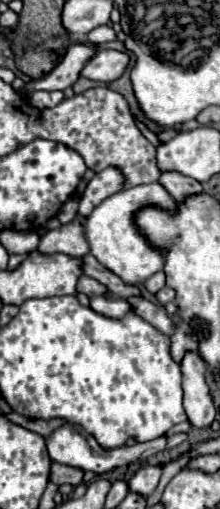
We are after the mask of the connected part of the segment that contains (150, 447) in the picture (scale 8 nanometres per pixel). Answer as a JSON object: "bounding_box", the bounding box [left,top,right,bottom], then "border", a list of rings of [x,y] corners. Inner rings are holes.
{"bounding_box":[46,423,168,473],"border":[[[64,423],[62,427],[58,427],[48,439],[46,439],[46,447],[48,447],[48,455],[52,461],[56,463],[62,463],[62,465],[70,465],[70,467],[78,467],[82,471],[94,471],[94,473],[108,473],[116,467],[122,467],[122,465],[128,465],[128,463],[134,463],[134,461],[142,461],[142,459],[148,459],[160,451],[166,449],[166,441],[168,437],[166,435],[160,435],[152,441],[144,441],[144,443],[136,443],[132,447],[124,445],[124,447],[118,447],[118,449],[102,449],[98,445],[98,441],[88,435],[82,427],[78,425],[70,425],[70,423]]]}

